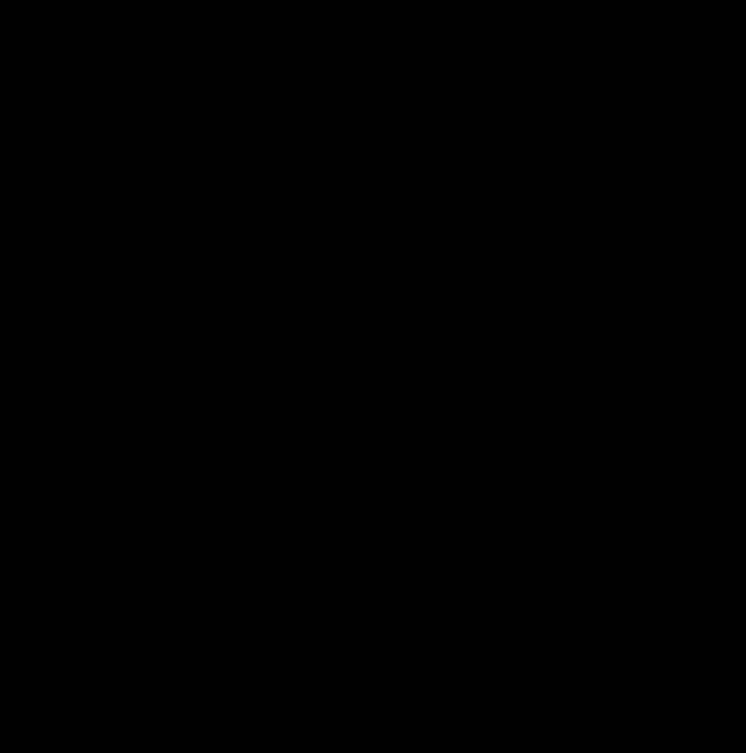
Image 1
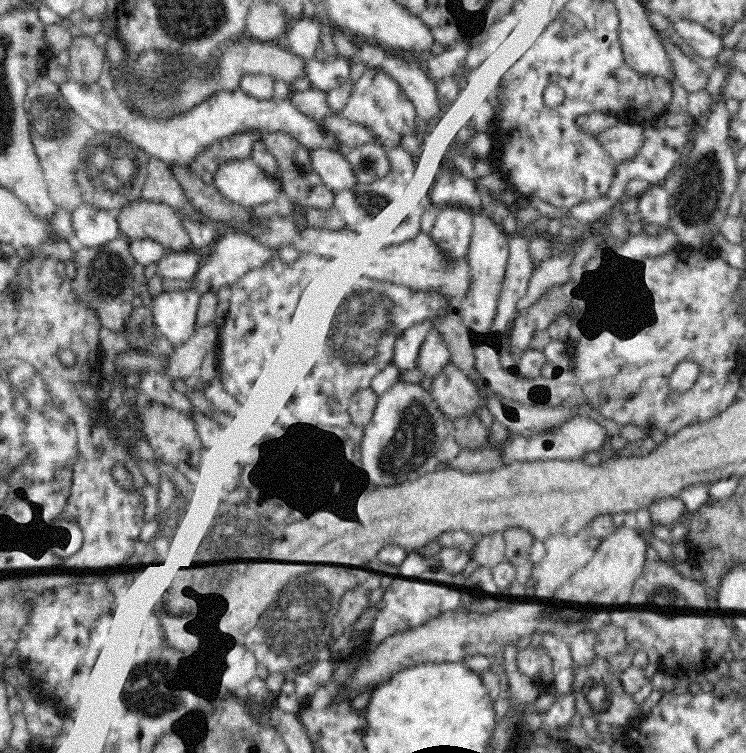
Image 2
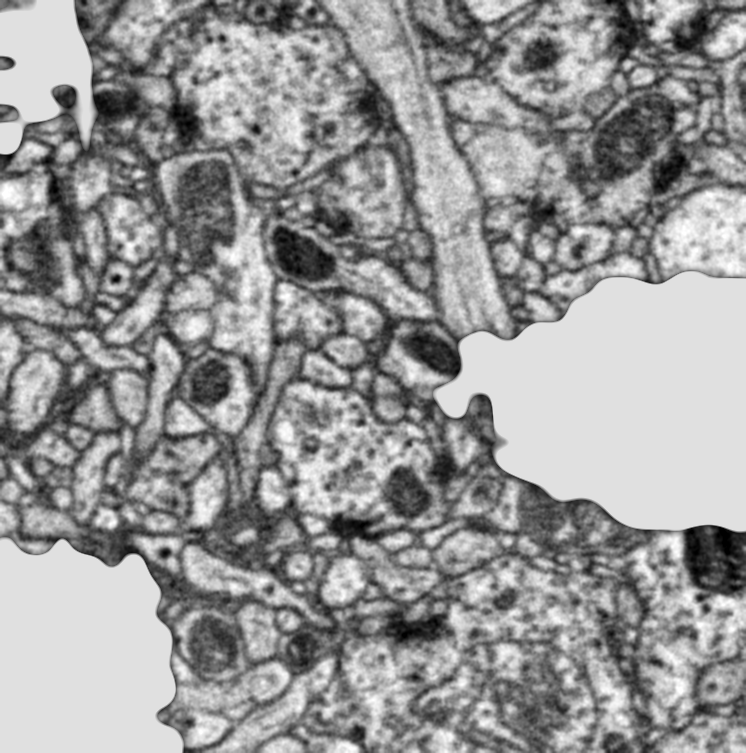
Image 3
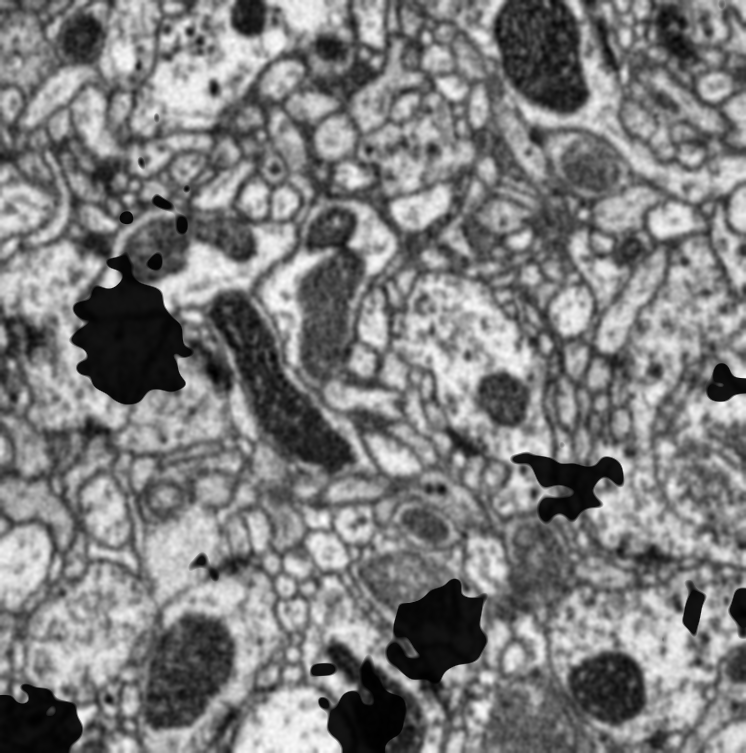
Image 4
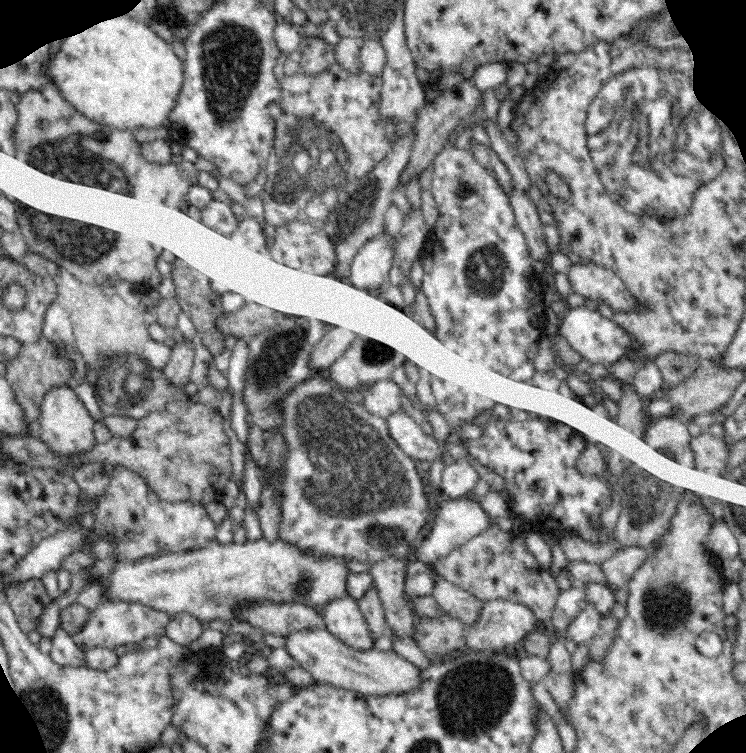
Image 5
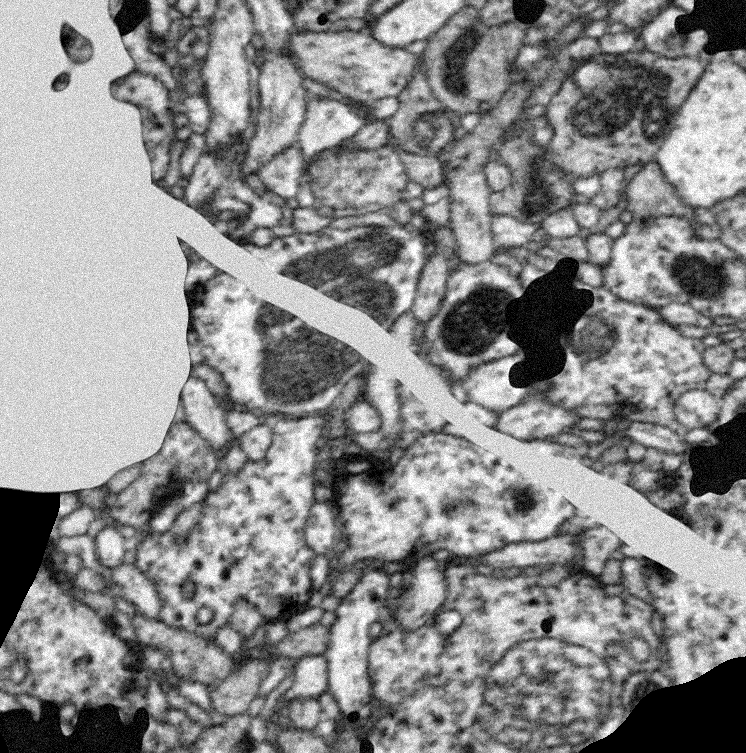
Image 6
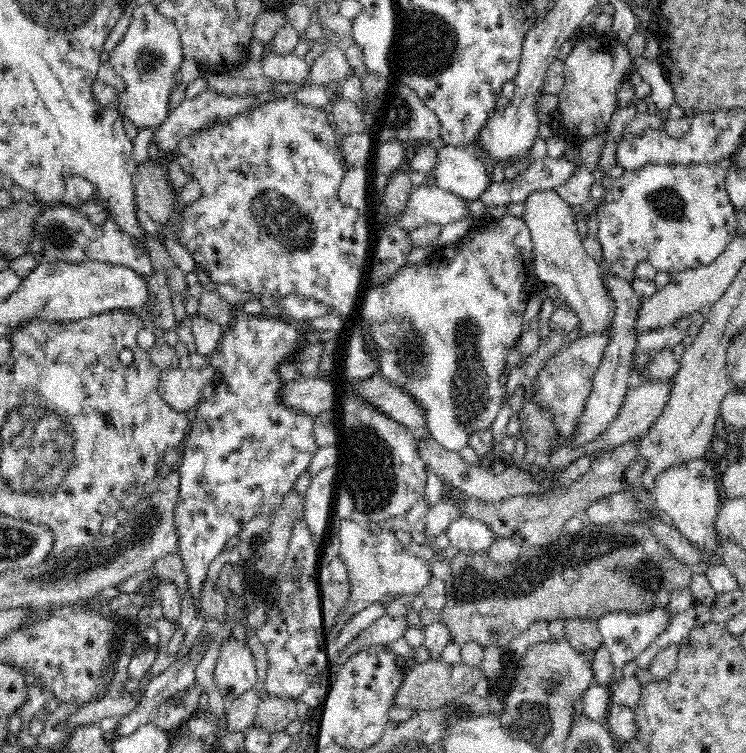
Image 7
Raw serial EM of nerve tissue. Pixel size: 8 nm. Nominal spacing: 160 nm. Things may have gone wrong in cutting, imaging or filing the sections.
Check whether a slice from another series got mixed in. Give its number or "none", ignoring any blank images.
none

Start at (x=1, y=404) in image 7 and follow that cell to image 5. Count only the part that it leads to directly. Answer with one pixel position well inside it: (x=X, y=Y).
(x=687, y=269)

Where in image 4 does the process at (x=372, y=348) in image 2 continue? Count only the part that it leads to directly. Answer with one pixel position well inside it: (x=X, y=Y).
(x=488, y=376)

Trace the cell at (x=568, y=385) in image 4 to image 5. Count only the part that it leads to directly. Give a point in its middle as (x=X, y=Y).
(x=526, y=215)

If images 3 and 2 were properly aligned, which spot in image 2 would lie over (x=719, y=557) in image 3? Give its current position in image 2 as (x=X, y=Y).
(x=144, y=684)

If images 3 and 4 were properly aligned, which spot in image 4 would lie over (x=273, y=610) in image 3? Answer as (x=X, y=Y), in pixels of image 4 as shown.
(x=583, y=236)

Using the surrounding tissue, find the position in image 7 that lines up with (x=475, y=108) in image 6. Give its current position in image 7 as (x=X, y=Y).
(x=581, y=547)

